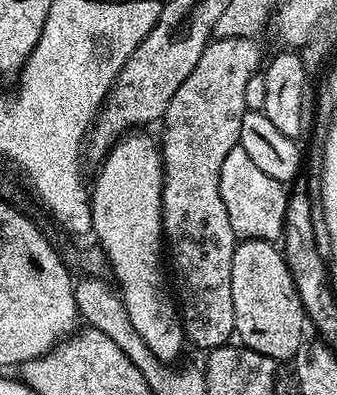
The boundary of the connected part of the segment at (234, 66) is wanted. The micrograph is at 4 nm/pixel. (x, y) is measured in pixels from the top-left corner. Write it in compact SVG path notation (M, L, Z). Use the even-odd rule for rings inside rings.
M223 37L221 39L210 39L209 44L199 58L199 62L195 62L195 70L191 70L191 74L187 74L187 79L183 81L183 86L179 86L179 90L175 90L175 98L171 98L171 106L167 106L163 117L165 129L162 130L161 136L159 135L161 162L165 166L165 181L163 182L163 194L161 195L161 221L163 222L163 240L167 245L167 264L171 269L172 279L173 276L177 279L175 292L179 297L179 315L185 329L186 341L192 347L194 344L197 348L205 348L204 350L221 348L224 344L230 343L235 336L233 330L235 326L235 306L231 303L231 258L235 258L235 250L237 249L239 238L235 234L235 230L231 230L231 218L227 218L227 206L223 206L223 194L219 190L219 174L223 170L223 158L227 158L227 154L231 154L231 150L241 143L239 126L241 125L243 114L247 111L243 102L243 89L247 87L247 82L250 78L258 75L259 69L263 64L261 48L256 43L258 41L253 38Z

